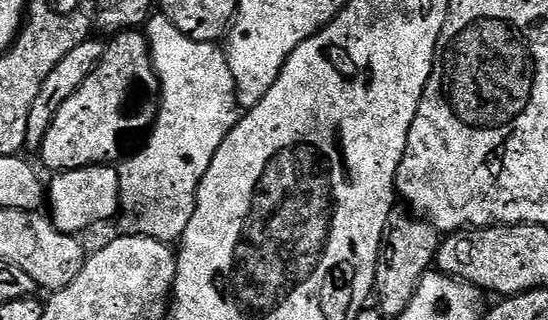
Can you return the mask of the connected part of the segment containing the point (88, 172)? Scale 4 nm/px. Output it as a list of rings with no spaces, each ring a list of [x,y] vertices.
[[[102,164],[53,175],[48,190],[48,214],[55,228],[76,236],[99,221],[110,219],[115,212],[117,215],[121,211],[118,176],[115,167]]]

